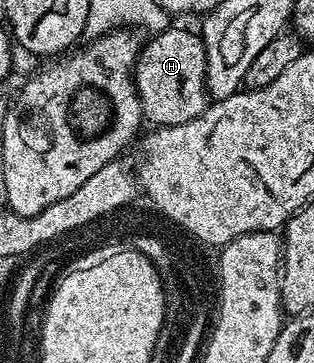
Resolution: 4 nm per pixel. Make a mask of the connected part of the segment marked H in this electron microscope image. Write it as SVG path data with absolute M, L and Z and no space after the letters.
M169 25L163 31L154 32L151 39L142 44L139 60L135 63L135 88L141 101L143 118L155 127L168 127L169 125L185 125L185 121L193 121L209 106L207 94L207 58L202 34L186 31L183 27Z

